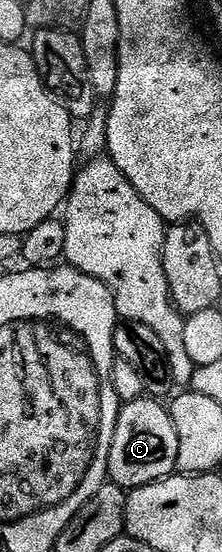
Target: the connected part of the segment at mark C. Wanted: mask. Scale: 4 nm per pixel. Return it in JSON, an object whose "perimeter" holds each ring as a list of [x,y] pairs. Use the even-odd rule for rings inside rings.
{"perimeter":[[[144,397],[120,406],[117,425],[113,433],[113,445],[107,462],[110,482],[124,489],[144,487],[158,479],[176,474],[177,429],[171,420],[171,412],[158,398]]]}

